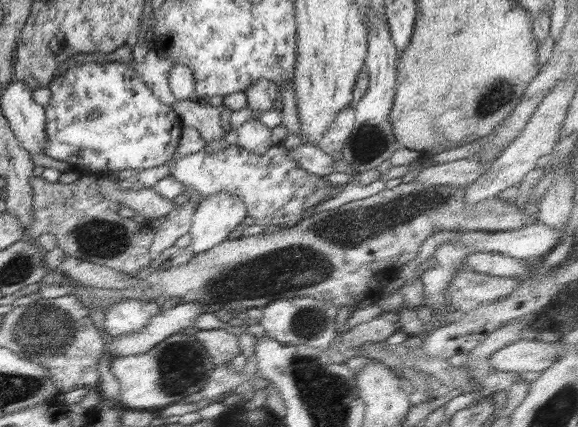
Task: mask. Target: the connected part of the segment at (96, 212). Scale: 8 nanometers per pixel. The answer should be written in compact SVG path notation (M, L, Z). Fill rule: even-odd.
M84 173L72 184L51 183L42 177L32 177L33 222L30 235L45 233L55 237L57 247L67 256L109 266L124 275L134 275L153 264L150 248L155 238L151 223L138 223L121 218L117 212L122 206L115 199L100 193L98 177Z

